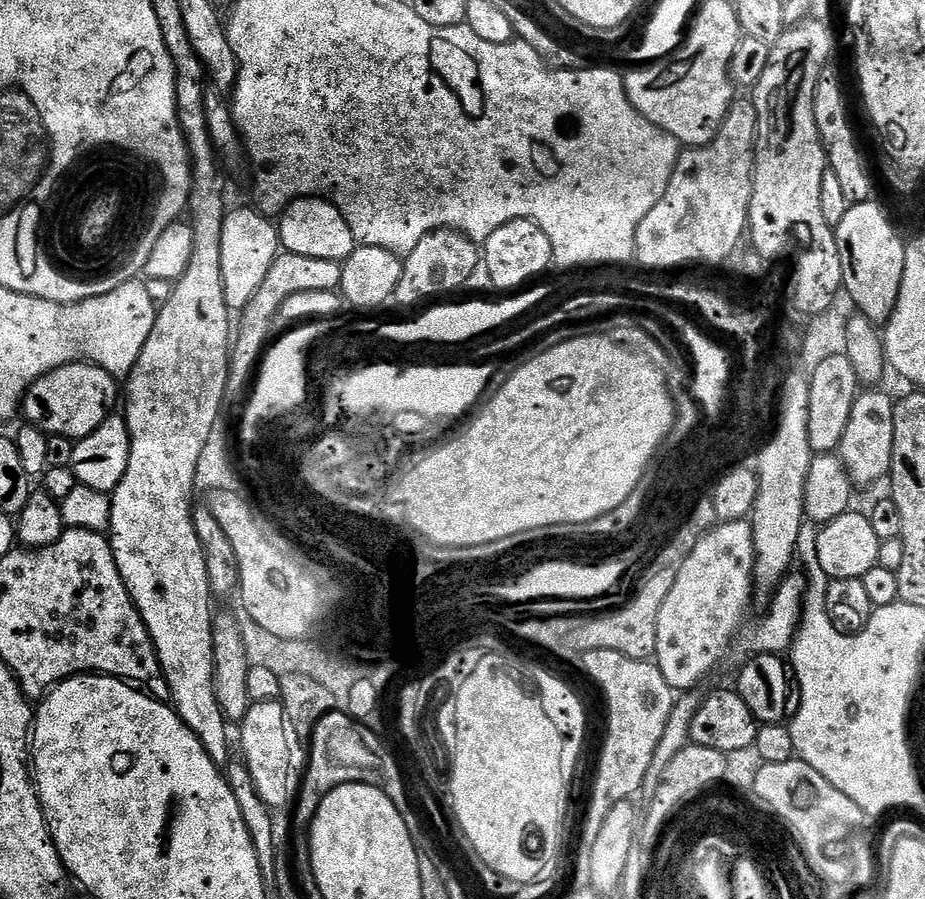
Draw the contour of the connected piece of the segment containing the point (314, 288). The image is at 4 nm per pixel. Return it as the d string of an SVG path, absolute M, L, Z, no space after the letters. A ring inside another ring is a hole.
M286 251L279 253L273 265L270 266L270 270L267 271L262 286L250 298L244 310L239 313L238 331L235 333L230 349L227 386L229 393L240 392L244 387L245 389L249 387L250 377L257 365L261 363L266 352L266 345L269 343L268 327L271 326L272 319L275 321L279 317L282 302L286 302L286 298L294 298L294 294L337 291L342 282L343 269L343 263L326 262L326 258L305 258L302 254ZM248 375L250 375L249 380Z

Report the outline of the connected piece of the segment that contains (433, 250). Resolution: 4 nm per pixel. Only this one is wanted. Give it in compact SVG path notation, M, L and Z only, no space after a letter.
M439 228L426 234L426 238L422 238L422 242L418 242L418 246L414 246L414 250L403 257L403 262L402 278L398 278L394 300L404 308L412 308L423 300L435 301L437 298L447 297L444 296L447 292L458 291L475 274L476 268L478 272L482 256L478 251L477 241L452 228Z

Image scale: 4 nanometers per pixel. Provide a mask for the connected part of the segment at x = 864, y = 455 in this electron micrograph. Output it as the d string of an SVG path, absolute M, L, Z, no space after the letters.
M864 390L857 395L854 410L850 410L850 422L846 422L846 434L842 434L842 442L838 449L840 460L846 466L853 485L856 486L876 484L892 471L896 405L893 397L876 391L880 390Z

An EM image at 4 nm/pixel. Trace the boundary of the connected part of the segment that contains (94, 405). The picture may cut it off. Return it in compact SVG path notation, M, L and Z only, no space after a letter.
M77 362L67 364L28 387L24 396L22 416L34 428L41 428L49 437L65 436L69 442L77 442L97 430L100 423L113 411L112 403L117 403L117 377L110 375L96 364Z

